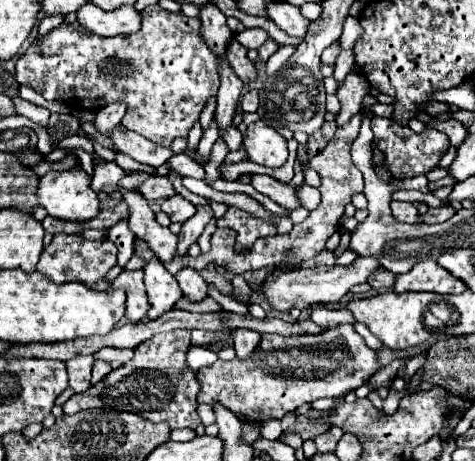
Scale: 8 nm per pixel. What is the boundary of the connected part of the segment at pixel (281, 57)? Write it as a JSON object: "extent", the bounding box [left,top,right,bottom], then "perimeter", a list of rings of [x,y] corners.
{"extent":[266,46,295,75],"perimeter":[[[281,46],[266,62],[266,73],[268,75],[273,75],[279,72],[293,52],[295,52],[293,46]]]}

